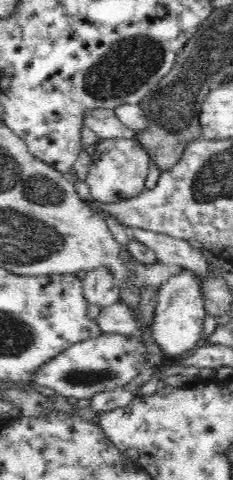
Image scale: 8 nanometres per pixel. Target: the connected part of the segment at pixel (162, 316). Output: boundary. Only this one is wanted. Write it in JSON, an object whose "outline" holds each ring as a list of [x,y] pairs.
{"outline":[[[188,269],[174,271],[158,288],[158,300],[152,318],[152,337],[165,354],[165,357],[179,356],[183,352],[189,352],[204,341],[203,321],[206,310],[202,297],[202,277]]]}

